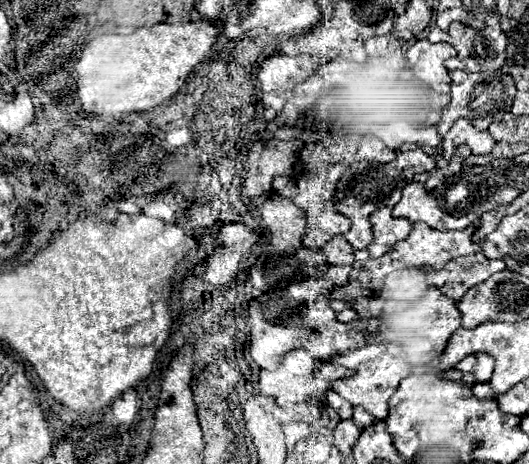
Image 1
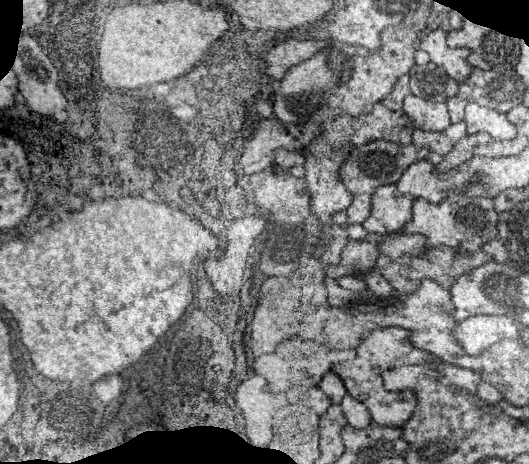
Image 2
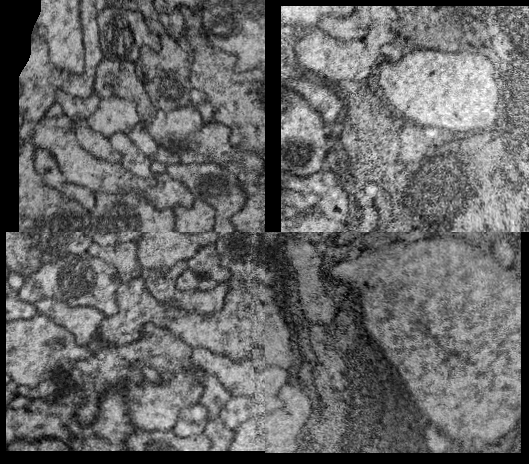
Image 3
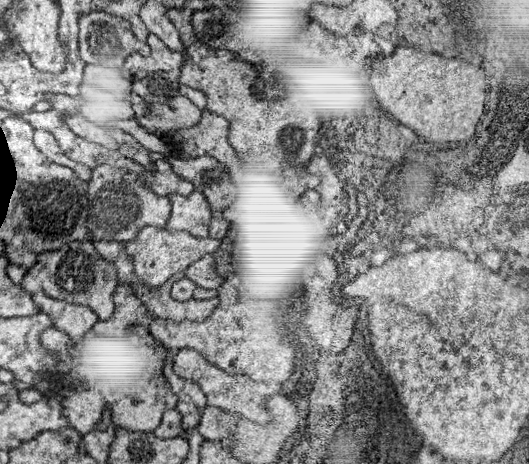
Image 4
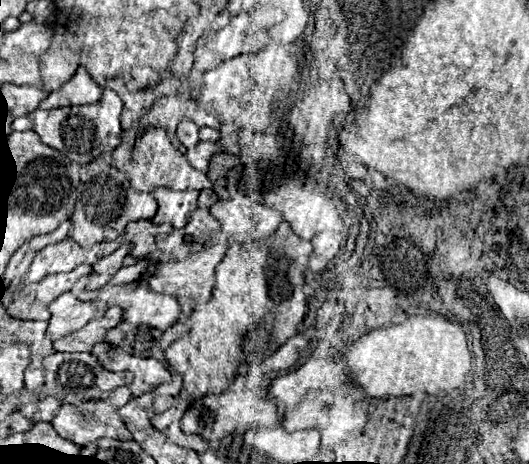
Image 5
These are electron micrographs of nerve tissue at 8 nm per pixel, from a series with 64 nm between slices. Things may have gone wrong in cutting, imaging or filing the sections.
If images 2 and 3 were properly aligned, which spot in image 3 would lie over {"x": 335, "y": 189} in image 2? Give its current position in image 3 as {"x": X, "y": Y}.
{"x": 249, "y": 213}

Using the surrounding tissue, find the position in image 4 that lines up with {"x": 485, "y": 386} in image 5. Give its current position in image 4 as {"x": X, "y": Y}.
{"x": 504, "y": 75}

